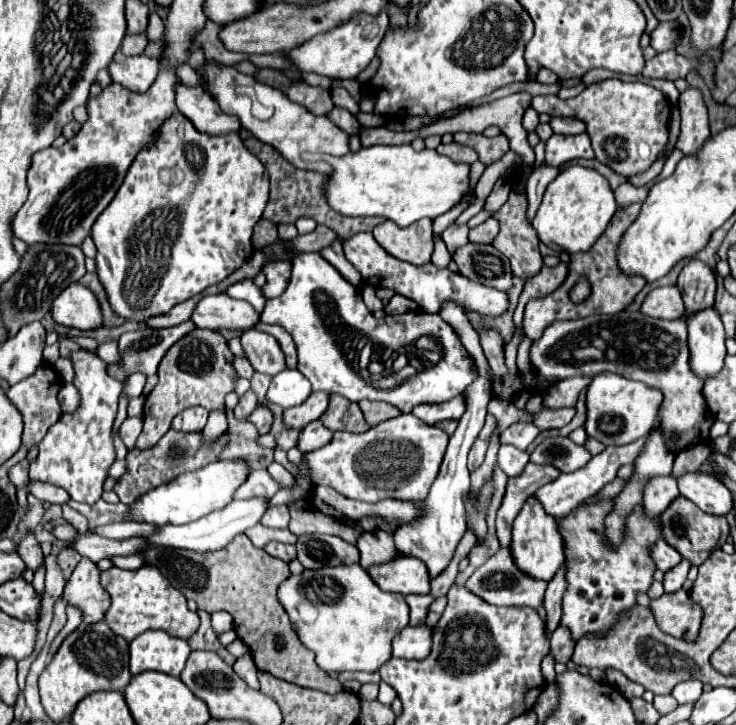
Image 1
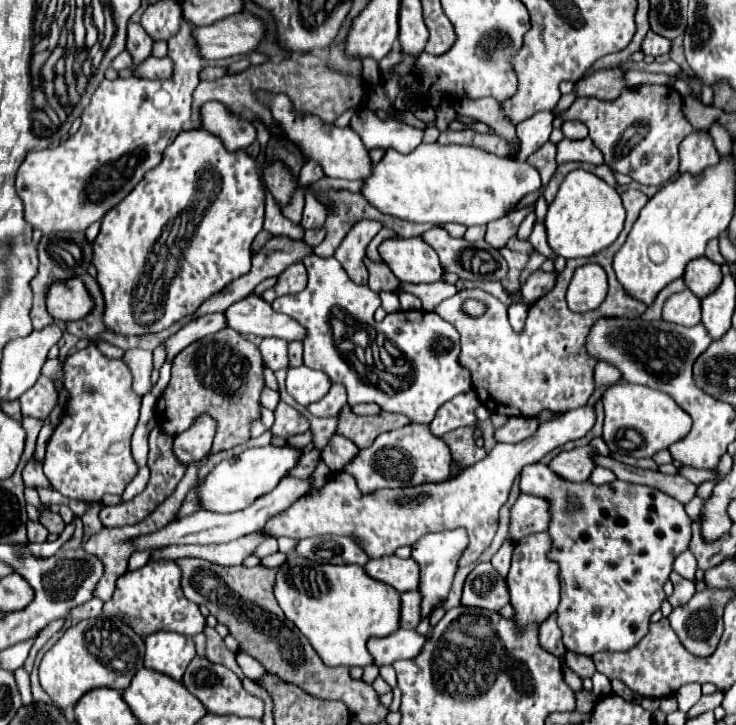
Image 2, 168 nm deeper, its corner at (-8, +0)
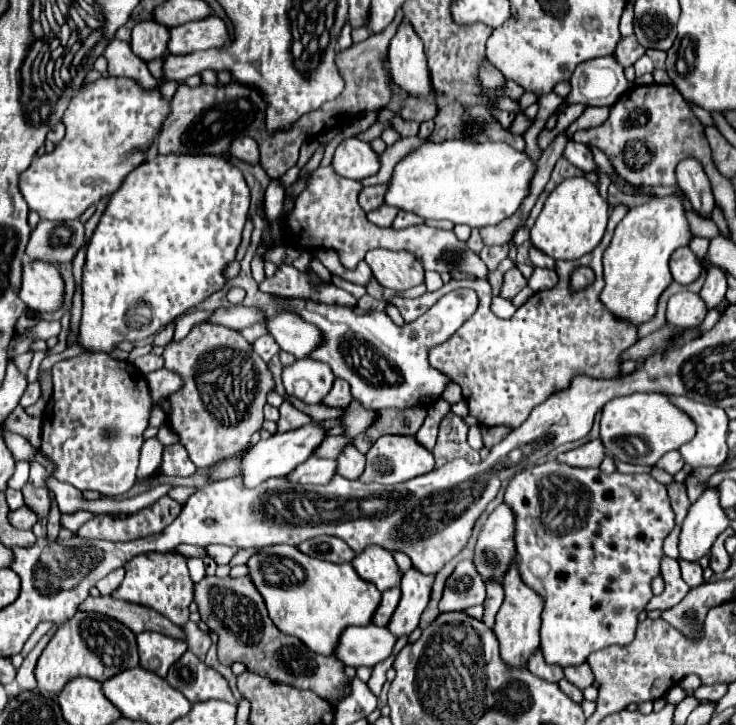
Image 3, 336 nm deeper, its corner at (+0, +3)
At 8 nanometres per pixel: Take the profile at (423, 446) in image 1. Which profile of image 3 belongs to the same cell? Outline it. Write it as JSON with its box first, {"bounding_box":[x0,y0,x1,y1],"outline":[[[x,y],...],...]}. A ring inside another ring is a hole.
{"bounding_box":[362,436,434,484],"outline":[[[382,436],[366,454],[366,470],[362,474],[362,482],[378,482],[378,484],[400,484],[418,474],[428,474],[434,470],[434,456],[424,446],[418,446],[416,438],[410,436]]]}

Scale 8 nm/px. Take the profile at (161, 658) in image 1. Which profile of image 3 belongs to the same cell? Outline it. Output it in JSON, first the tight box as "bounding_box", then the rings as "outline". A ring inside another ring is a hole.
{"bounding_box":[136,632,186,678],"outline":[[[142,632],[136,638],[140,652],[140,666],[162,678],[166,676],[168,668],[186,652],[186,642],[158,632]]]}

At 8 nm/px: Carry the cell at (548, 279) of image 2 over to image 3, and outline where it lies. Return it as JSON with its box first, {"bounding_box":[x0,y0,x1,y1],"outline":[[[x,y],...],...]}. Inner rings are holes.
{"bounding_box":[500,268,526,300],"outline":[[[512,268],[504,274],[504,282],[502,282],[502,288],[500,288],[500,296],[506,298],[506,300],[512,300],[522,288],[526,286],[526,278],[520,274],[518,268]]]}

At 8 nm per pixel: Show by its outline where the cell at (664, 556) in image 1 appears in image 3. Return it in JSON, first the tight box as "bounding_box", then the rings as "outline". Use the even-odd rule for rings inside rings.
{"bounding_box":[680,562,704,588],"outline":[[[680,562],[680,570],[682,570],[682,578],[686,580],[686,584],[690,588],[696,588],[700,584],[704,584],[704,576],[702,576],[702,566],[696,562]]]}

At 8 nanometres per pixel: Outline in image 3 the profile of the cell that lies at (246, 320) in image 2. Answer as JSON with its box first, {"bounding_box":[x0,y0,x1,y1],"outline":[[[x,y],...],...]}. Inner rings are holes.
{"bounding_box":[266,314,322,358],"outline":[[[296,314],[266,318],[266,326],[278,346],[296,358],[308,358],[322,344],[322,332]]]}

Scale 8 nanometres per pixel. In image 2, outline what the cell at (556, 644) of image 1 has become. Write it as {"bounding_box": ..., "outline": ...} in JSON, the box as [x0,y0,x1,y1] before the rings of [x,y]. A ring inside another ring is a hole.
{"bounding_box":[564,651,596,677],"outline":[[[566,651],[564,659],[566,659],[566,665],[578,677],[592,677],[592,673],[596,671],[594,663],[592,663],[592,657],[586,657],[586,655],[580,655],[580,653],[574,653],[574,651]]]}

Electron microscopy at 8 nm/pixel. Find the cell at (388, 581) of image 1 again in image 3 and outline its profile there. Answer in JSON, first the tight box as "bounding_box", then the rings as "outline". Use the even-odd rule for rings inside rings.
{"bounding_box":[352,546,400,592],"outline":[[[368,546],[352,560],[354,570],[366,582],[372,582],[380,592],[400,584],[400,572],[390,552],[380,546]]]}

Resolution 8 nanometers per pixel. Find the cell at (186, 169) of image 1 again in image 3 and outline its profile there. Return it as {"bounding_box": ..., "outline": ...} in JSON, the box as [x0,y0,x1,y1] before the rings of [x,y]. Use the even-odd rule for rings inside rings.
{"bounding_box":[78,156,250,354],"outline":[[[154,156],[138,166],[110,198],[96,226],[84,264],[82,320],[78,344],[90,352],[110,354],[120,342],[154,336],[180,314],[192,310],[224,286],[224,268],[234,260],[250,208],[250,190],[242,172],[224,156]]]}

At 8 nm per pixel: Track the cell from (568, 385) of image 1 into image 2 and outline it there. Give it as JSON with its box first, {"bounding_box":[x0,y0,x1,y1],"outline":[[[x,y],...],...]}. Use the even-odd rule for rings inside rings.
{"bounding_box":[594,361,618,389],"outline":[[[602,361],[602,365],[598,363],[594,369],[594,381],[596,381],[596,389],[604,387],[604,385],[614,385],[614,383],[618,383],[618,369],[604,361]]]}

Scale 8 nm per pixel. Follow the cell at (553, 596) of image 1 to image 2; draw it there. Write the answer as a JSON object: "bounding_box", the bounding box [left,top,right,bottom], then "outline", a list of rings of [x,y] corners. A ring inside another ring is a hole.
{"bounding_box":[540,613,566,657],"outline":[[[552,613],[542,625],[540,625],[540,641],[542,641],[542,647],[546,647],[546,651],[554,653],[556,657],[562,657],[566,653],[566,647],[562,643],[562,631],[558,627],[558,621],[556,621],[556,613]]]}

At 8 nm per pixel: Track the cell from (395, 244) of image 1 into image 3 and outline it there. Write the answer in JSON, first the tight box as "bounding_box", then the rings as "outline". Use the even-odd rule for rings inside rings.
{"bounding_box":[364,248,424,292],"outline":[[[378,248],[370,250],[364,260],[378,284],[394,292],[404,292],[424,282],[422,266],[418,266],[418,260],[410,258],[410,254],[394,254],[392,250]]]}

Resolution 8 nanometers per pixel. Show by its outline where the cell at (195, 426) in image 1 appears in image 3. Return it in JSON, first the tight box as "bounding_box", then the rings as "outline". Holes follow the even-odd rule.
{"bounding_box":[160,444,196,476],"outline":[[[180,444],[180,446],[170,446],[164,450],[160,470],[166,476],[192,476],[196,472],[196,466],[188,458],[186,448]]]}

